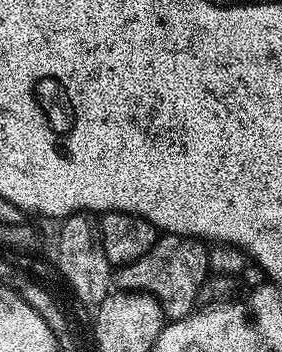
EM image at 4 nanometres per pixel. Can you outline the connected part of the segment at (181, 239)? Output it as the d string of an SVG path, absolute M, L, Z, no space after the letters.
M161 235L142 258L115 269L115 287L126 292L149 292L159 301L169 321L181 320L197 307L198 290L210 274L208 249L205 241L194 236Z

